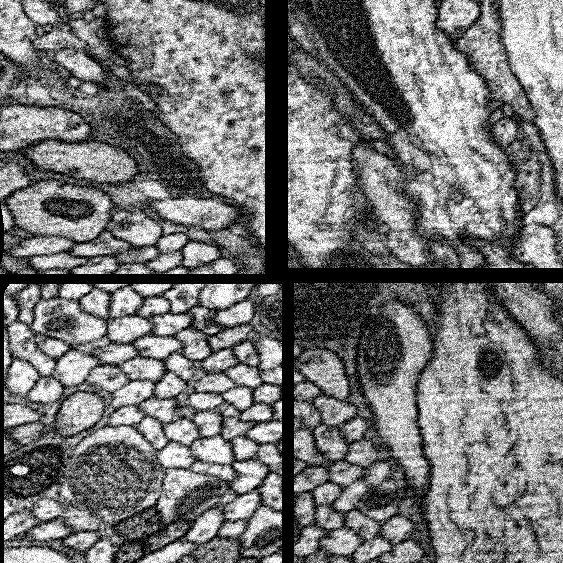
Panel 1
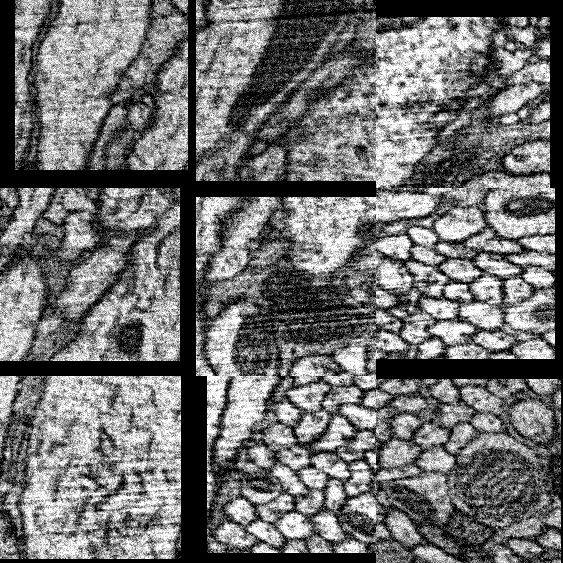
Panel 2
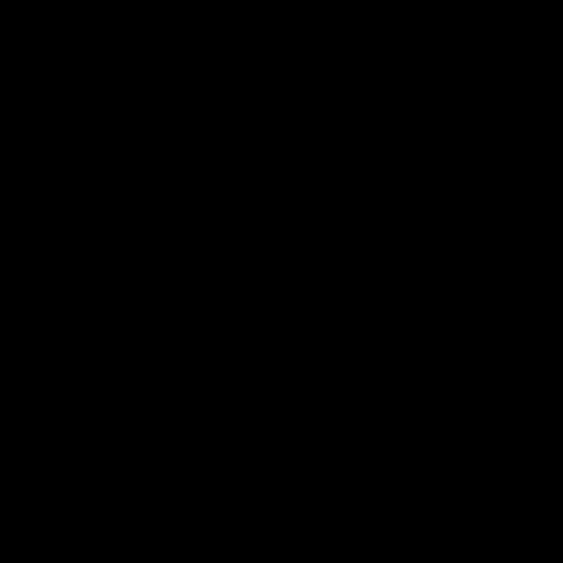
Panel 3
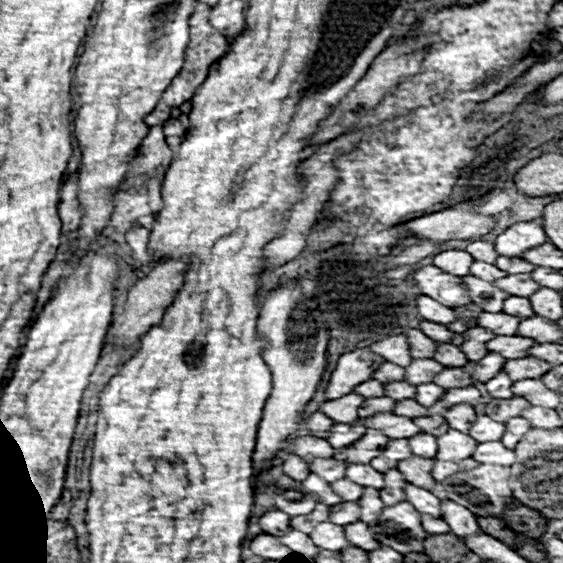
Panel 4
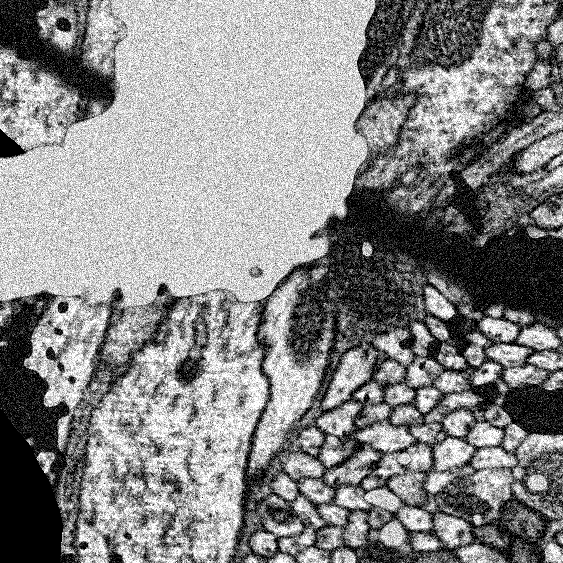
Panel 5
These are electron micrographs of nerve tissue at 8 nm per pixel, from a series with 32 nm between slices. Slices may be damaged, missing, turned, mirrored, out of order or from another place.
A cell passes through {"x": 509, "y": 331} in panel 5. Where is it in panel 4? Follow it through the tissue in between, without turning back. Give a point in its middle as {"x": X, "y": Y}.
{"x": 499, "y": 324}

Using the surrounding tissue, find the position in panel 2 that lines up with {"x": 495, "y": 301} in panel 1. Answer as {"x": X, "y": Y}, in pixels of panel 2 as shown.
{"x": 126, "y": 275}

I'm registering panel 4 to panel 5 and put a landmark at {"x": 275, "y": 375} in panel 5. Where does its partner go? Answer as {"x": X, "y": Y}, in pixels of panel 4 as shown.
{"x": 277, "y": 366}

